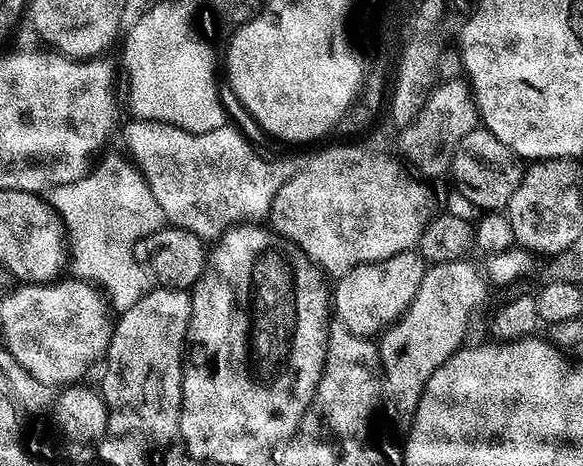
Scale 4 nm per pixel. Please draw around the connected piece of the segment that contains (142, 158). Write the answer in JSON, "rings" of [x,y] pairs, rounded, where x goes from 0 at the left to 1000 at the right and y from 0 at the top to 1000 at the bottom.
{"rings":[[[225,253],[221,262],[214,322],[249,378],[286,472],[297,485],[336,500],[348,517],[372,517],[410,483],[436,483],[455,472],[473,414],[487,399],[501,367],[501,358],[491,350],[468,350],[455,341],[400,268],[364,277],[357,285],[329,285],[293,264],[259,255]]]}

